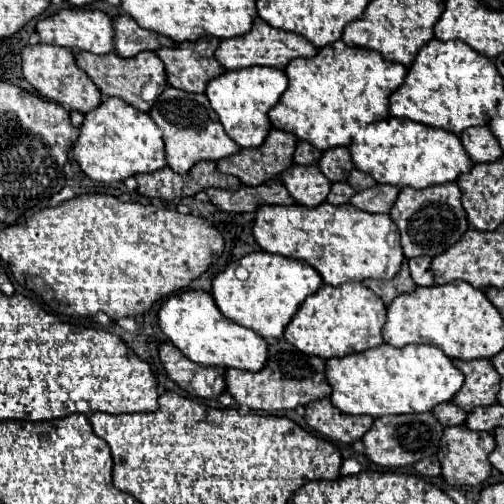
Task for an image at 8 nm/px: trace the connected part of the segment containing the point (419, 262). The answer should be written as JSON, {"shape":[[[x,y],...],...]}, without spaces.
{"shape":[[[430,256],[410,258],[410,274],[418,286],[432,286],[434,284],[430,262],[432,262]]]}

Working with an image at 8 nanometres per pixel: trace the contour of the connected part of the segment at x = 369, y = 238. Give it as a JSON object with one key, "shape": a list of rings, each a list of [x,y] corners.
{"shape":[[[322,202],[316,208],[306,208],[302,204],[264,204],[256,210],[252,234],[262,250],[308,262],[330,286],[348,280],[362,282],[364,278],[388,280],[400,270],[404,260],[398,228],[390,216],[368,214],[352,204],[334,206]]]}

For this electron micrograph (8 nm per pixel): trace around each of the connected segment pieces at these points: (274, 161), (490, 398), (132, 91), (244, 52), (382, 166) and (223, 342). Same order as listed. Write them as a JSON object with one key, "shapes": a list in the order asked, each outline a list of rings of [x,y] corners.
{"shapes":[[[[272,128],[258,148],[240,148],[234,156],[218,160],[216,166],[224,174],[234,174],[246,186],[258,186],[266,180],[276,178],[282,170],[292,166],[294,134]]],[[[454,360],[454,366],[464,374],[464,384],[452,398],[456,406],[472,412],[476,406],[490,406],[496,402],[500,374],[490,360]]],[[[76,52],[74,54],[76,64],[80,70],[84,70],[90,80],[96,84],[96,88],[104,94],[104,96],[118,96],[124,102],[130,102],[134,108],[148,112],[150,104],[142,100],[142,88],[148,82],[156,82],[160,86],[160,90],[166,88],[166,76],[164,76],[164,64],[162,60],[156,56],[156,52],[140,52],[132,58],[120,58],[114,52],[108,52],[106,56],[94,56],[90,52]]],[[[262,18],[254,20],[254,28],[246,36],[236,36],[222,40],[220,46],[214,52],[214,58],[226,68],[226,70],[240,70],[248,66],[272,66],[284,70],[286,64],[294,58],[310,58],[316,54],[316,46],[310,44],[306,38],[286,32],[286,30],[276,30],[270,24],[266,24]]],[[[392,116],[364,124],[352,138],[348,150],[358,170],[370,174],[380,184],[392,184],[396,188],[428,188],[432,184],[454,182],[458,174],[468,172],[474,164],[456,134]]],[[[186,290],[186,292],[176,292],[170,298],[166,298],[158,310],[158,326],[160,330],[170,338],[170,342],[192,362],[204,364],[204,366],[222,366],[222,368],[238,368],[238,370],[248,370],[248,372],[258,372],[266,364],[268,356],[268,346],[262,336],[256,336],[252,330],[238,326],[230,320],[226,320],[220,310],[214,304],[212,294],[204,290]]]]}

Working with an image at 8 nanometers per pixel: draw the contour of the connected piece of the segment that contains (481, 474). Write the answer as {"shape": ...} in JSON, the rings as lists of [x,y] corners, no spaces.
{"shape":[[[448,426],[444,428],[442,434],[442,444],[436,452],[438,460],[440,460],[440,468],[442,468],[442,478],[450,484],[450,486],[474,486],[484,482],[490,476],[490,462],[488,462],[488,454],[494,450],[494,436],[490,432],[474,432],[466,426]]]}

